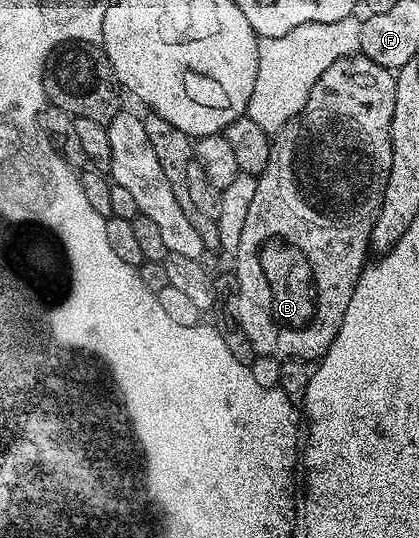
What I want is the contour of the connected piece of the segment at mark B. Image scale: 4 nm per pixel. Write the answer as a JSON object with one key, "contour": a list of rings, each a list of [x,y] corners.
{"contour":[[[356,54],[335,60],[333,66],[317,78],[313,90],[309,90],[309,98],[305,106],[285,126],[274,133],[271,142],[269,162],[263,173],[255,181],[253,202],[249,205],[245,226],[242,227],[241,242],[237,248],[235,267],[235,284],[239,293],[235,296],[235,316],[238,328],[249,338],[256,353],[271,355],[284,360],[318,361],[329,350],[341,322],[345,318],[345,310],[349,310],[349,298],[353,298],[353,290],[363,273],[371,248],[371,231],[373,222],[377,222],[377,214],[381,214],[385,186],[389,182],[389,166],[393,162],[393,146],[391,145],[391,123],[393,122],[393,98],[395,97],[395,72],[385,66],[377,66],[377,62],[368,56]]]}

